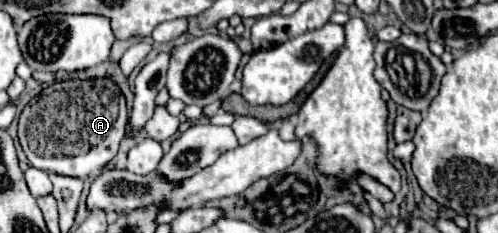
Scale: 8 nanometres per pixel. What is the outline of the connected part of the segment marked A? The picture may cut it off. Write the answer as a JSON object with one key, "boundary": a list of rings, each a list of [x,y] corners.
{"boundary":[[[110,77],[68,79],[48,85],[24,107],[18,119],[18,139],[32,167],[86,179],[118,153],[126,121],[126,97]]]}

